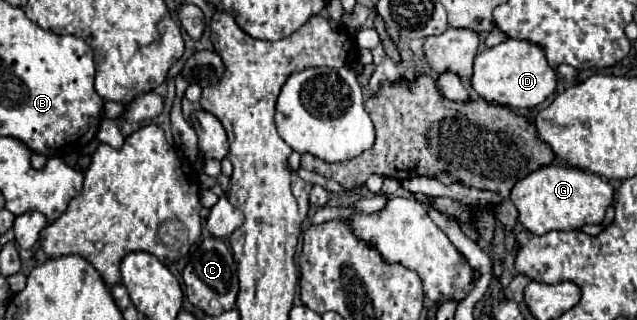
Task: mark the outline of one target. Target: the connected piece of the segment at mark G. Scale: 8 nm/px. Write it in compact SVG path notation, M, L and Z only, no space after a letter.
M541 167L535 173L521 179L511 189L511 201L519 211L519 223L535 235L545 235L549 231L571 231L583 225L601 223L607 207L613 201L613 187L599 175L585 173L581 169L567 167Z

